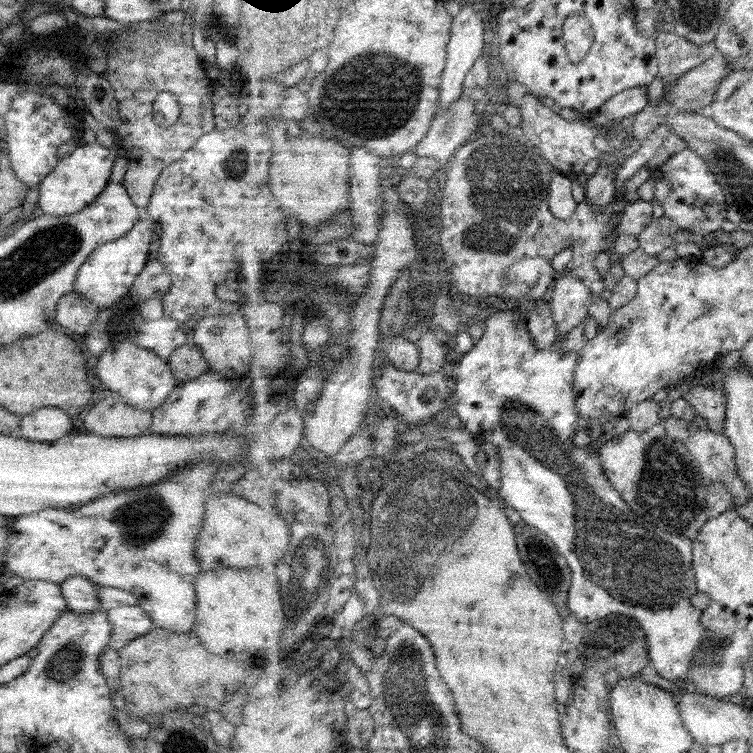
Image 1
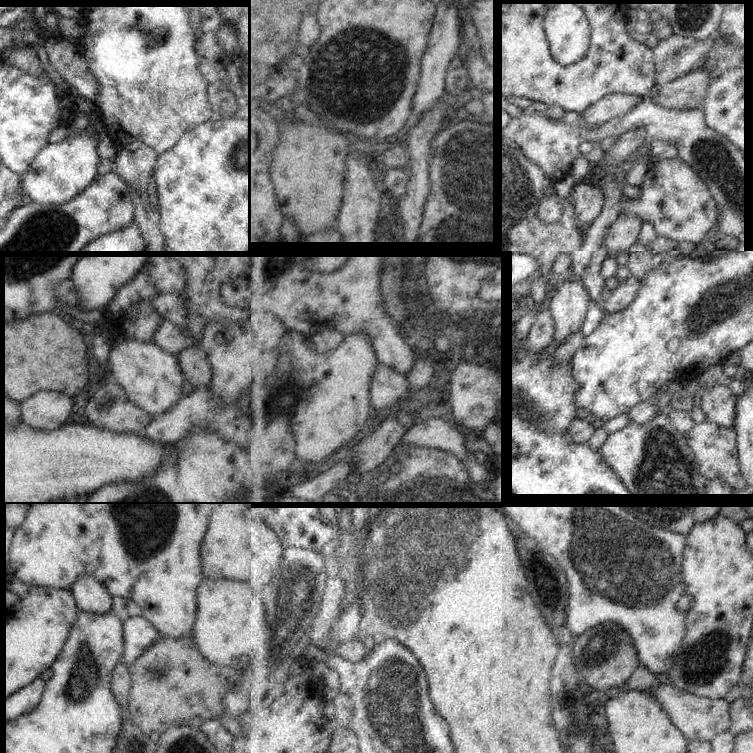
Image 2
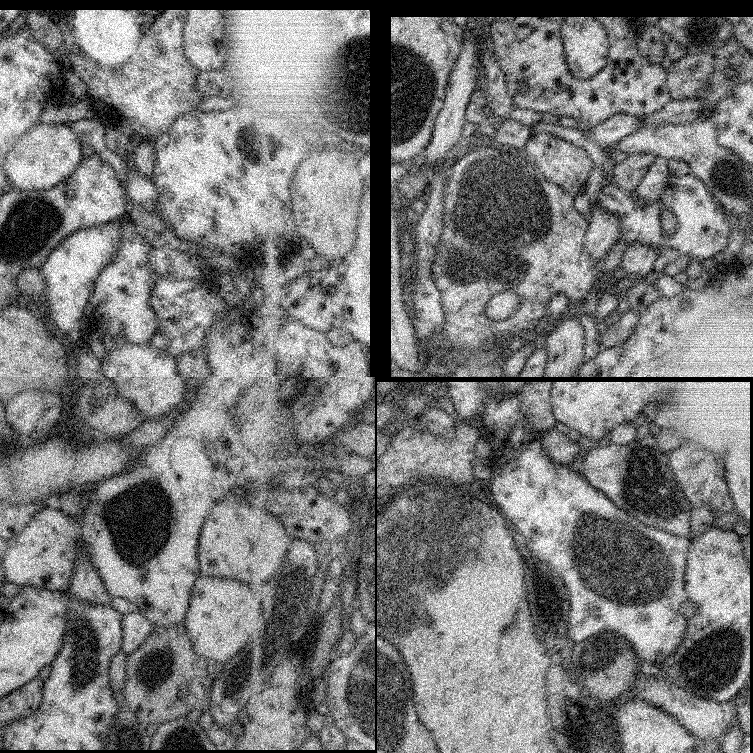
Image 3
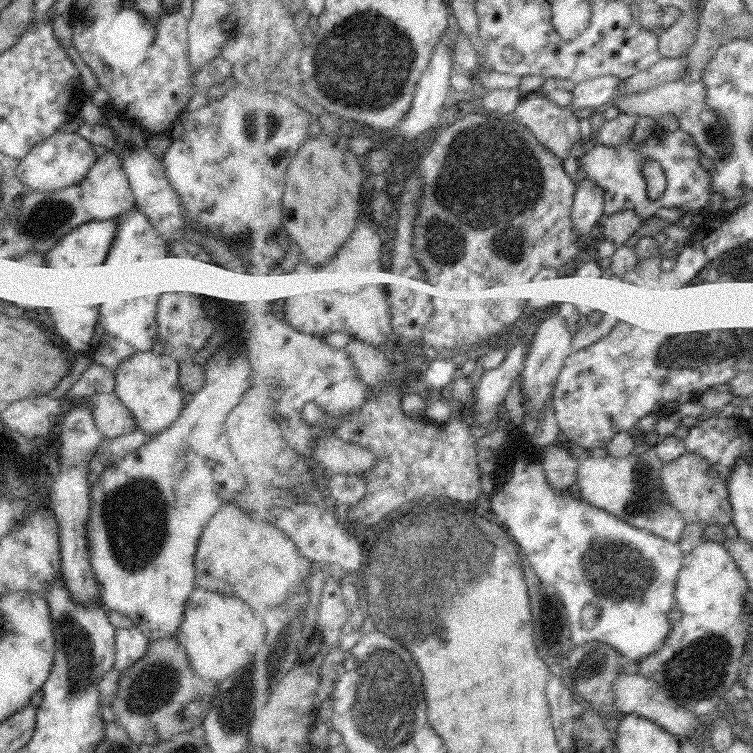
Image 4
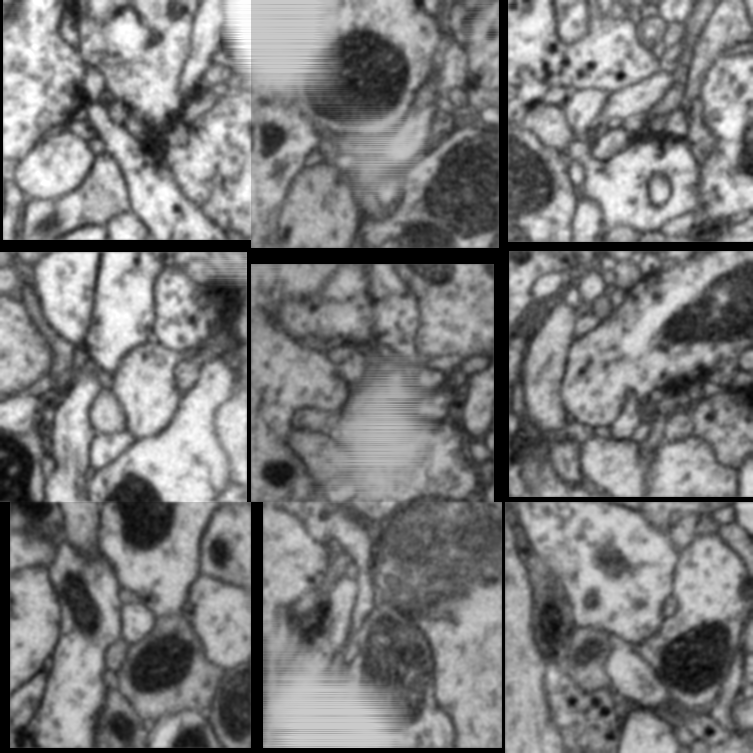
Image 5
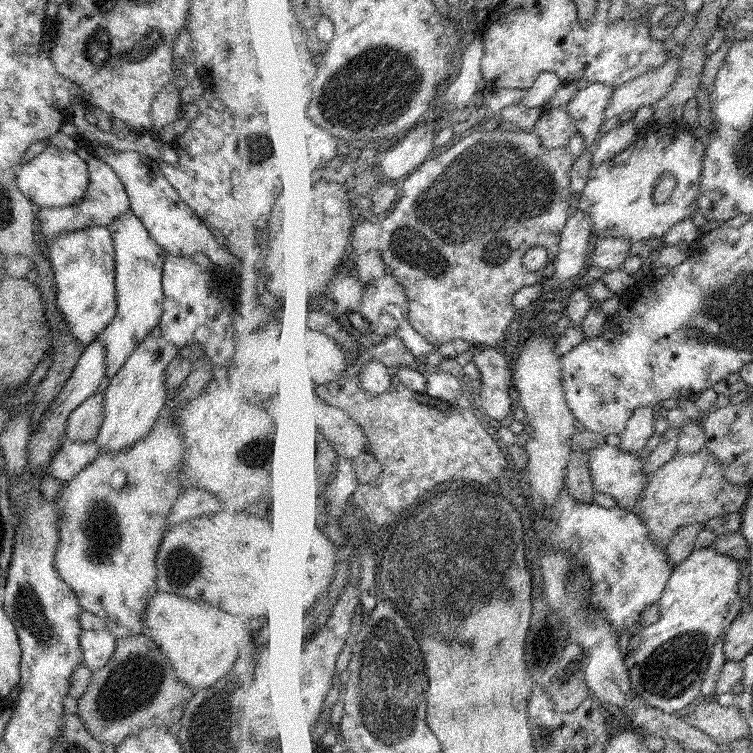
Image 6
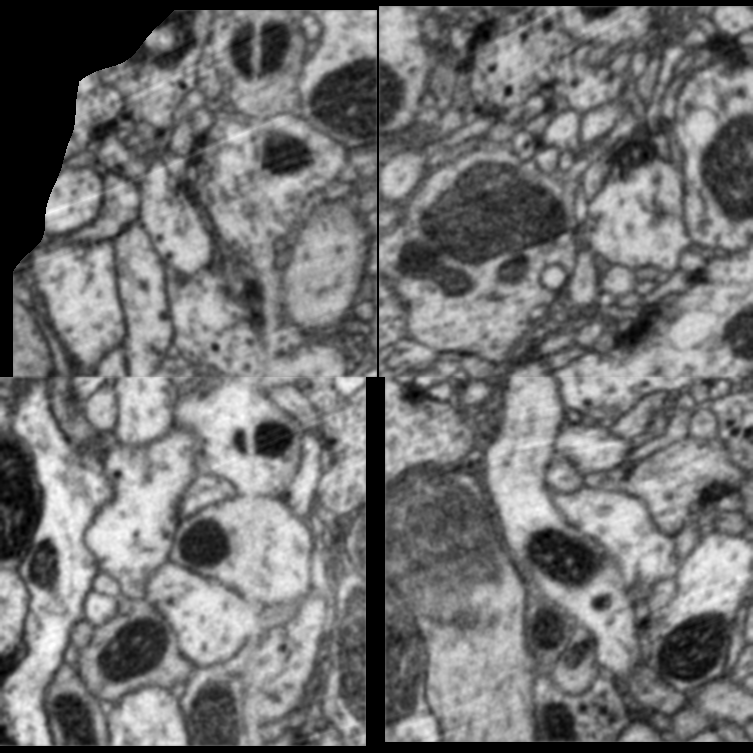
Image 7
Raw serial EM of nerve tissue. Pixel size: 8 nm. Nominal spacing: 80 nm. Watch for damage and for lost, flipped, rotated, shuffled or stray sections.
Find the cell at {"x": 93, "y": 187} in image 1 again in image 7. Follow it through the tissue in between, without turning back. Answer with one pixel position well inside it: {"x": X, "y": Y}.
{"x": 70, "y": 199}

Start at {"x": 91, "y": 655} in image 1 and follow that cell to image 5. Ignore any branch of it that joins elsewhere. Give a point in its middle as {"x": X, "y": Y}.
{"x": 60, "y": 736}

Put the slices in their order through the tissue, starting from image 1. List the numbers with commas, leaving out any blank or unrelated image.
1, 2, 3, 4, 5, 6, 7

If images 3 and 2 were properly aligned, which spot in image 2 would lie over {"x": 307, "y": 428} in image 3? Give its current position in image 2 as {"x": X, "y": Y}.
{"x": 299, "y": 445}

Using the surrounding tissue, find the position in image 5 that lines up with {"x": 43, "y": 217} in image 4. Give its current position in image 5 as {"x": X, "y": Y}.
{"x": 44, "y": 221}

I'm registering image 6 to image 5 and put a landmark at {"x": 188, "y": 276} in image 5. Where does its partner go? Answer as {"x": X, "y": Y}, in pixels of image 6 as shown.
{"x": 192, "y": 267}

